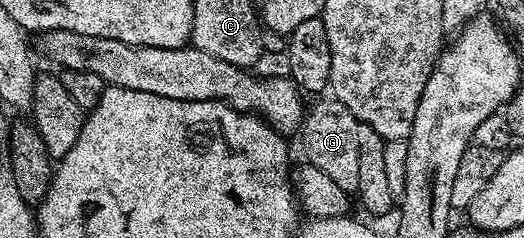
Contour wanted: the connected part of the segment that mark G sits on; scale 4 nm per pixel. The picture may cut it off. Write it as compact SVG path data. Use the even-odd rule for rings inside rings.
M322 96L315 102L318 103L311 110L309 107L305 111L300 127L300 139L306 149L305 161L320 168L320 172L325 172L339 188L344 188L346 194L357 195L360 184L360 148L356 148L356 128L359 121L333 96Z

